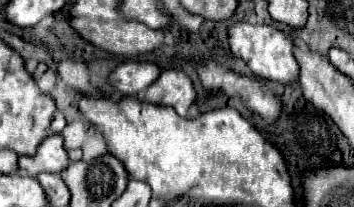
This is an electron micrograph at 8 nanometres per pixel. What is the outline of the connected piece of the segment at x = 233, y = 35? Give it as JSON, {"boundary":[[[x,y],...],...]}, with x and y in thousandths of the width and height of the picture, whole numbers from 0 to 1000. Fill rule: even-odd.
{"boundary":[[[661,111],[644,140],[644,198],[650,198],[650,237],[667,275],[689,285],[706,324],[706,343],[723,372],[757,382],[757,391],[780,391],[797,411],[819,411],[825,391],[842,382],[847,362],[847,324],[836,304],[831,275],[831,198],[814,159],[791,150],[774,121],[706,121],[706,111]]]}

